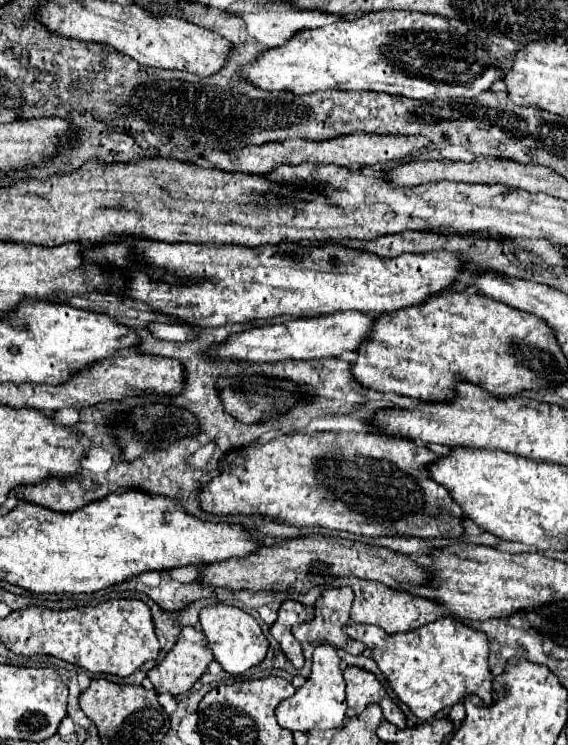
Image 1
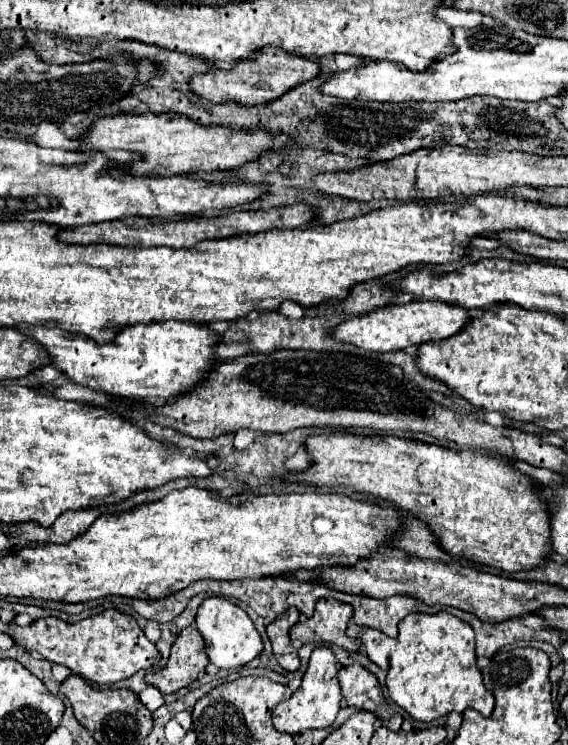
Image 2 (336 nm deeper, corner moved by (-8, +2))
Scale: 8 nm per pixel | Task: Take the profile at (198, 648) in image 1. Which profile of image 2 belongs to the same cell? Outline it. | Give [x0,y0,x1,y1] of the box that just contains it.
[146,627,208,693]

